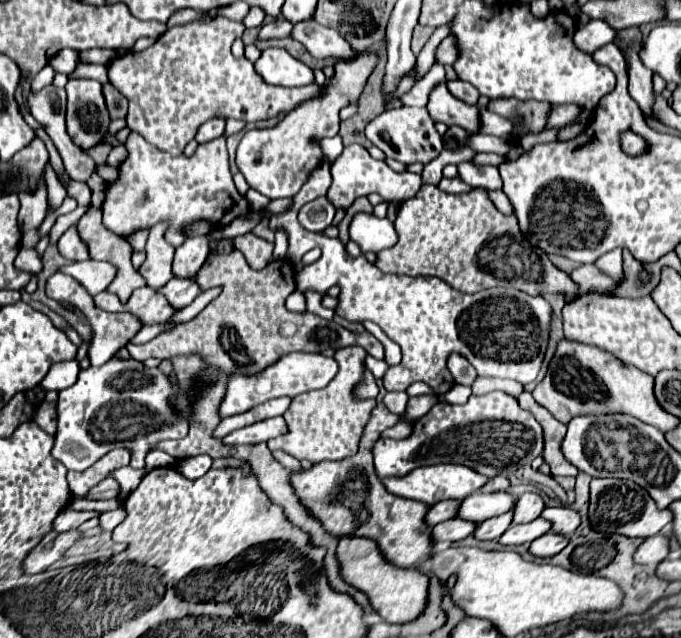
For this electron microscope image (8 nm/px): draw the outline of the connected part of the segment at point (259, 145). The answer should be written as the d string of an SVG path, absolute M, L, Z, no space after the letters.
M368 50L356 54L350 60L338 60L334 64L334 76L326 80L322 92L316 98L310 98L300 106L296 106L294 110L290 110L284 116L284 120L278 122L274 128L248 130L238 146L236 164L240 172L246 176L250 188L258 190L270 200L294 196L302 188L308 174L322 160L322 150L316 140L338 134L340 108L358 102L376 64L378 64L378 54Z

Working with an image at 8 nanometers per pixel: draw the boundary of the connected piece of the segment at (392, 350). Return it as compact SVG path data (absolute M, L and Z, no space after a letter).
M362 322L362 326L370 332L370 334L374 334L380 342L382 342L382 346L384 346L384 352L386 352L386 364L388 366L394 366L394 364L398 364L400 360L402 360L402 354L400 354L400 346L398 344L394 344L374 322Z

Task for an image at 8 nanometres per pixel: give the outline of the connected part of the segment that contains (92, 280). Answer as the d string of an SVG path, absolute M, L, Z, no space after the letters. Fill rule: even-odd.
M84 260L84 262L72 262L68 266L62 266L60 272L72 276L74 280L80 280L80 284L92 294L100 294L104 292L104 288L108 288L108 282L112 280L106 280L104 274L104 264L102 262L96 262L96 260ZM106 282L106 284L104 284Z

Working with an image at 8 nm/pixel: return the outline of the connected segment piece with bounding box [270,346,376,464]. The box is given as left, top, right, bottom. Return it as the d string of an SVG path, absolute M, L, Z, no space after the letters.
M360 346L342 348L336 350L334 360L338 362L338 376L334 376L334 380L322 390L304 392L292 398L290 408L284 412L284 420L290 432L286 436L272 438L270 450L284 450L299 461L306 459L312 464L324 460L344 460L358 452L364 426L372 408L376 406L376 400L372 398L360 400L354 396L354 388L364 372L366 350Z

